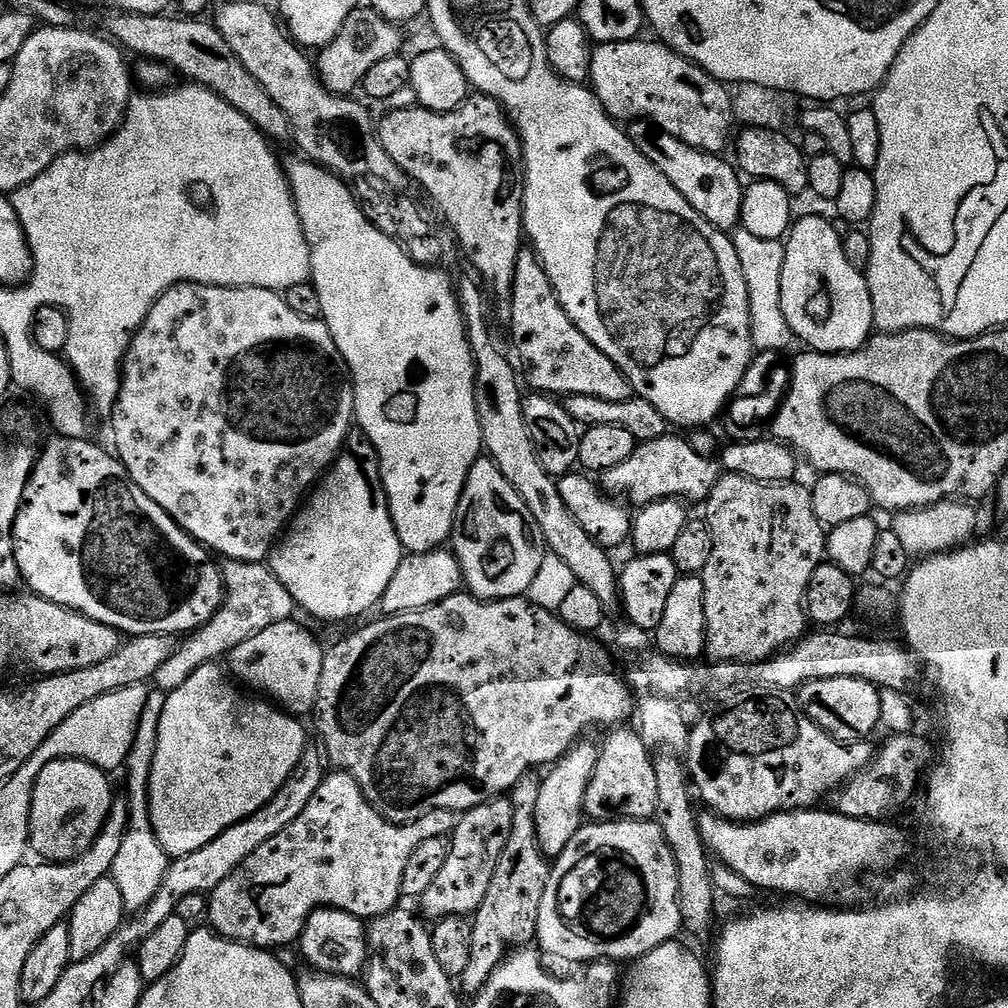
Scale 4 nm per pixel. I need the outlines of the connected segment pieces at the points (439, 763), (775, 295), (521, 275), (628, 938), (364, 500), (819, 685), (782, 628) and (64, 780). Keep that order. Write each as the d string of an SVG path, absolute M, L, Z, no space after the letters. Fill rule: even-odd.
M461 590L455 596L446 598L429 608L407 612L401 616L384 616L373 624L357 630L353 636L337 642L324 653L322 682L318 682L318 698L314 709L316 724L320 727L323 755L333 769L349 772L358 782L362 794L386 817L391 824L413 824L427 812L446 810L463 814L474 806L511 793L520 779L529 775L530 770L540 770L561 760L573 744L581 739L583 732L591 728L611 729L631 721L634 716L634 693L632 685L620 676L608 663L612 656L591 635L574 630L561 620L553 609L533 604L527 595L505 600L479 600L476 596Z
M743 230L731 233L734 250L738 250L738 262L742 262L742 274L746 274L746 290L750 294L750 320L752 322L752 347L756 352L783 354L794 337L782 314L782 262L784 245L779 240L758 238Z
M532 250L520 251L518 262L514 266L510 327L512 327L512 340L516 343L516 352L520 355L518 368L526 384L526 379L528 379L528 384L532 387L529 389L540 394L551 394L556 398L586 394L587 396L606 398L606 402L622 402L633 399L632 385L617 370L616 364L610 362L610 358L603 356L598 350L598 346L594 346L594 342L590 342L590 338L586 338L586 334L582 334L582 330L578 330L578 326L574 326L570 314L566 314L562 302L558 302L556 291L542 266L542 262Z
M655 819L651 820L606 820L588 822L580 827L578 834L570 838L570 846L555 857L548 873L546 894L542 894L542 906L538 906L538 922L536 923L536 939L539 951L545 957L557 956L560 960L569 960L572 964L587 966L597 962L635 962L663 944L671 944L682 932L682 914L680 913L680 891L678 890L678 870L676 859L666 842L666 834L660 829ZM597 850L610 850L622 854L622 858L630 858L630 862L640 864L640 873L648 880L646 906L642 914L627 929L620 930L617 936L609 940L599 940L596 936L587 936L564 912L556 908L556 891L566 874L580 860L585 860Z
M359 430L349 431L340 455L323 479L315 485L311 496L297 511L290 527L273 548L270 567L278 582L282 582L286 590L290 590L294 602L303 611L305 608L310 615L317 616L320 620L352 620L379 605L380 595L386 590L386 586L390 586L390 578L394 578L398 562L402 562L406 555L400 545L398 530L394 530L380 473L380 459L376 457L376 451L367 434Z
M822 678L799 689L798 707L826 734L841 742L860 742L879 726L880 689L862 678Z
M724 474L713 486L712 493L708 495L706 507L708 507L706 513L708 529L714 538L714 550L710 554L710 562L706 562L706 570L702 573L706 586L706 634L708 635L706 656L707 659L712 659L712 662L755 666L762 660L771 660L776 653L783 652L785 648L795 644L801 636L805 635L810 624L806 611L808 587L810 578L814 578L814 570L826 560L826 529L818 522L818 518L814 518L811 487L803 488L800 482L763 484L760 480L751 480L745 476Z
M55 760L46 766L46 770L42 770L42 774L38 774L28 827L30 848L33 853L36 851L40 855L37 857L48 862L67 862L75 860L91 847L112 809L114 793L107 779L109 780L109 777L103 768L95 768L93 764L87 764L84 760Z

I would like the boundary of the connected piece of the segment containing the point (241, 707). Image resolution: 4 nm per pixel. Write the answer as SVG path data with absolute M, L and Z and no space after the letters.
M213 662L194 670L178 690L167 693L158 728L154 770L150 774L148 805L154 834L158 834L158 842L170 858L202 850L202 846L214 842L218 834L266 806L291 778L302 758L306 747L304 728L300 725L303 723L275 703L260 698L247 700L239 691L241 689L233 683L229 673Z

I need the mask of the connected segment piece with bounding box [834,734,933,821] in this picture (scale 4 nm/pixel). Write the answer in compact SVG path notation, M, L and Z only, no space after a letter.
M889 735L884 740L884 749L875 753L872 763L835 793L835 811L850 818L879 821L891 817L888 816L891 812L902 811L920 784L920 771L933 763L931 746L916 735Z

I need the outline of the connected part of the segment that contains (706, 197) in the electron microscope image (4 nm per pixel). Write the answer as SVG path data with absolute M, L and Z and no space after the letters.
M633 120L626 131L630 142L634 142L645 158L655 168L662 170L666 178L670 178L674 190L678 190L678 194L682 194L682 198L686 198L686 202L690 202L690 206L694 206L694 210L698 210L706 222L725 230L735 229L740 224L745 185L740 184L741 173L731 163L728 165L720 160L724 158L719 155L686 146L686 142L674 138L674 134L666 134L666 130L648 120Z

